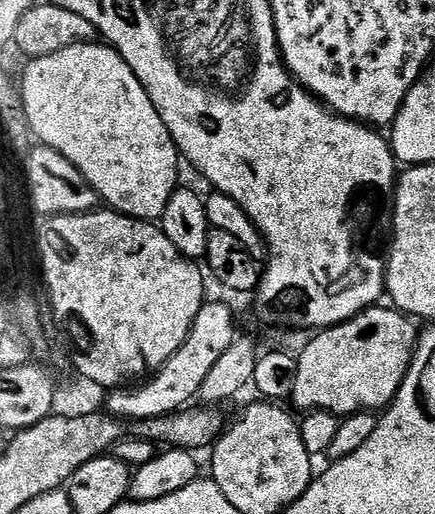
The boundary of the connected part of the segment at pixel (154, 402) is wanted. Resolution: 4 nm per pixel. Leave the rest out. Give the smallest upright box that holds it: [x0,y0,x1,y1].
[105,301,237,420]

